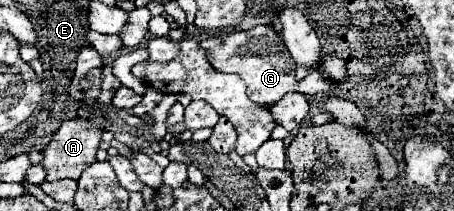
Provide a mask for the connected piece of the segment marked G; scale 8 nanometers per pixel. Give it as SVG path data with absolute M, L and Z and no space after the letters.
M257 26L245 32L231 32L213 36L201 42L201 46L209 52L209 60L215 70L223 70L224 73L235 73L241 76L247 86L248 97L255 104L273 104L279 102L287 92L301 92L305 96L313 96L317 92L327 92L331 88L331 82L321 78L319 72L311 72L305 80L295 80L295 62L285 52L283 38L271 28L271 26Z

